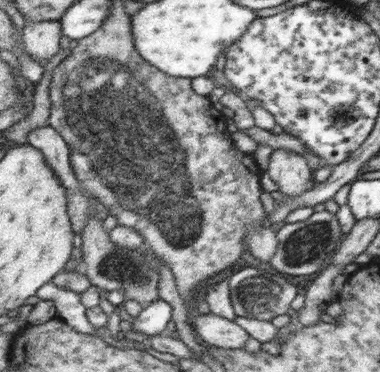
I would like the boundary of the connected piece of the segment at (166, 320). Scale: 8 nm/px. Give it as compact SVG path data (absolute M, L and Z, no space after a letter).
M157 300L144 306L143 310L132 320L133 330L150 338L171 330L174 308L166 300Z

